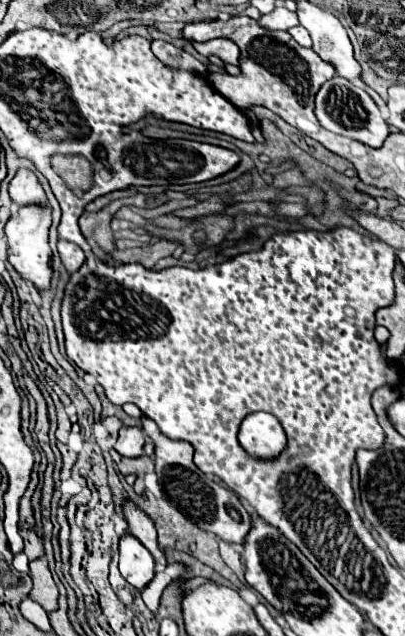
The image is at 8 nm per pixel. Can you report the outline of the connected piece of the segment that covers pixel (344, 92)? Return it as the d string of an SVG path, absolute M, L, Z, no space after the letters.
M335 75L333 79L329 79L317 93L317 99L315 99L315 115L319 119L319 123L337 133L337 135L345 135L349 139L355 139L355 141L361 141L369 147L381 147L383 141L387 139L389 135L389 125L385 123L379 107L375 105L375 101L367 95L367 91L359 89L357 85L353 85L351 81Z

